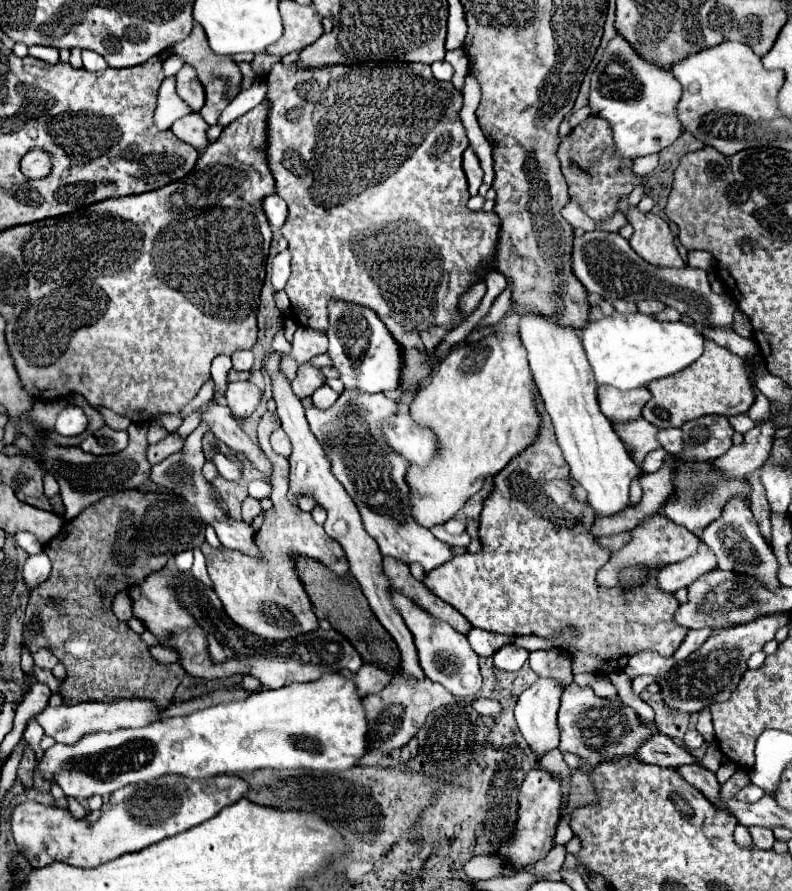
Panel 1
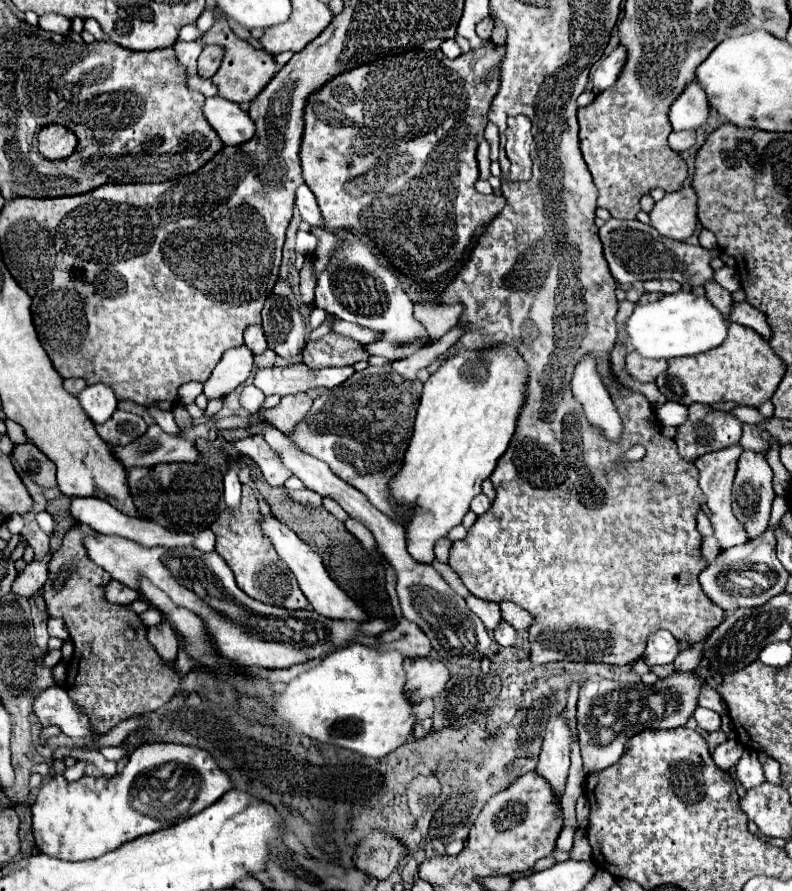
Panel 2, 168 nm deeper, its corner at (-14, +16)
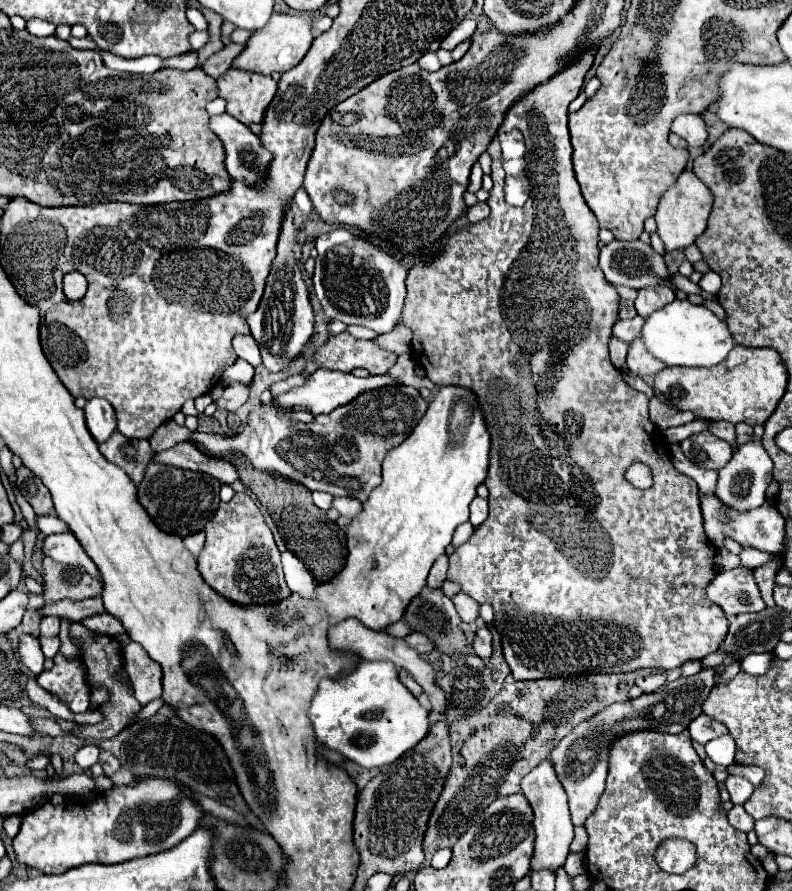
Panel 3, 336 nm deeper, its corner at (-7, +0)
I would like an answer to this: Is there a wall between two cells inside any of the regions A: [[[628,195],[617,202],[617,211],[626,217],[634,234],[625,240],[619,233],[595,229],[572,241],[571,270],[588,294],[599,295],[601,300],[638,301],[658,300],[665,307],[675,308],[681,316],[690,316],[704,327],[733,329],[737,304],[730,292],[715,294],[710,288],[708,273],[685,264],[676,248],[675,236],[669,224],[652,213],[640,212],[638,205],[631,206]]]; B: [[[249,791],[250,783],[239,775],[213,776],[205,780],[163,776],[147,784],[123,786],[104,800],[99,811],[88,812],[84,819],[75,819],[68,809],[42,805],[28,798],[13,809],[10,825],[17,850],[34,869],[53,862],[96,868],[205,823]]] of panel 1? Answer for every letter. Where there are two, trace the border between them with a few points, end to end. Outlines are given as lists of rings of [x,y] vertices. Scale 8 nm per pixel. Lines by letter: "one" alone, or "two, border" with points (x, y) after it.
A: two, border (628, 239), (629, 246), (650, 264), (657, 267), (675, 268), (686, 265)
B: one

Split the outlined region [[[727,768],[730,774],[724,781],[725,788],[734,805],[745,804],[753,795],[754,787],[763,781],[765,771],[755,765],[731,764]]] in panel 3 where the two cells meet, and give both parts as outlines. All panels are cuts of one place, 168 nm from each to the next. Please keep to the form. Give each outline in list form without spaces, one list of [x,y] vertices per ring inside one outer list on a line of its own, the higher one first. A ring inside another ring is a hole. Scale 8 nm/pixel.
[[[731,764],[727,768],[730,775],[742,776],[757,787],[763,781],[765,771],[755,765]]]
[[[728,775],[724,783],[725,788],[727,788],[730,795],[730,800],[734,805],[745,804],[745,802],[753,795],[754,784],[747,781],[745,777]]]

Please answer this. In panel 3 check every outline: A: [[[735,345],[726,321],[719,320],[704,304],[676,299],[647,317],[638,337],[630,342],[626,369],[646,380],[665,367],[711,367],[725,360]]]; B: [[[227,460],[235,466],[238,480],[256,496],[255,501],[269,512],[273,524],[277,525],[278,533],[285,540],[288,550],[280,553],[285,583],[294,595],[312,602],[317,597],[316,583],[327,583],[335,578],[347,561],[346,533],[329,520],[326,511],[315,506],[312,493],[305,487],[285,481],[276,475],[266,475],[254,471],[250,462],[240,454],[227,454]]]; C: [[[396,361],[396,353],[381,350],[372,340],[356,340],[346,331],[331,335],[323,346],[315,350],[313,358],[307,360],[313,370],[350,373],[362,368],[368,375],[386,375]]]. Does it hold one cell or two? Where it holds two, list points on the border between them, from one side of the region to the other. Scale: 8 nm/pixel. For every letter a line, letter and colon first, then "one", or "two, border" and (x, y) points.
A: two, border (637, 337), (645, 350), (666, 366)
B: two, border (288, 550), (292, 551), (300, 559), (316, 582)
C: one

